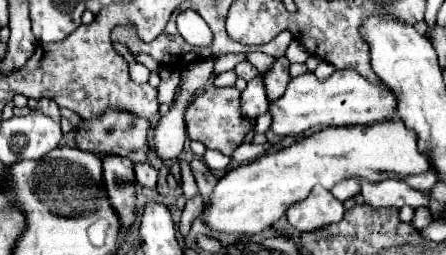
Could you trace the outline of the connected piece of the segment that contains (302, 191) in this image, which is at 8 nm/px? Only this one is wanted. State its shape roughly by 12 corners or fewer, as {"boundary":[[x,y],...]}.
{"boundary":[[402,120],[324,128],[226,172],[202,208],[258,234],[320,184],[430,170]]}

